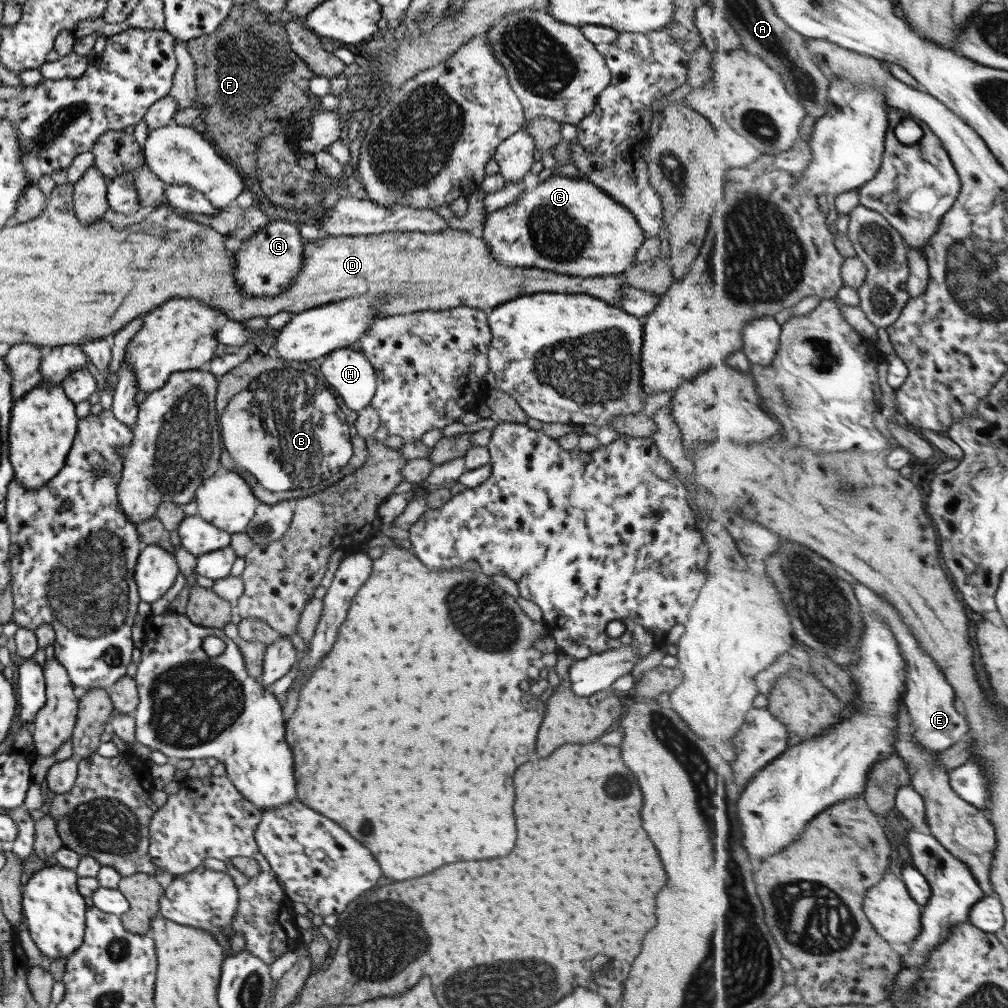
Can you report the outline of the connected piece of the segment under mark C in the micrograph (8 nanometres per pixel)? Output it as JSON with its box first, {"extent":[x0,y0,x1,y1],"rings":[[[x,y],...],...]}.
{"extent":[483,174,646,278],"rings":[[[552,174],[546,181],[538,183],[534,190],[525,190],[512,205],[488,214],[483,240],[488,244],[490,254],[504,266],[520,264],[587,278],[620,275],[629,267],[635,267],[632,260],[646,239],[634,214],[612,200],[601,188],[586,178]]]}

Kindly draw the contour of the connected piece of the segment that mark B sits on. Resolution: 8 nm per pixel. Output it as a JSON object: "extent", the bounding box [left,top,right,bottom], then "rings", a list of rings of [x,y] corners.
{"extent":[215,351,367,504],"rings":[[[251,351],[244,362],[233,367],[219,381],[222,384],[234,384],[236,388],[246,388],[218,390],[215,398],[223,447],[222,466],[232,471],[236,470],[234,466],[238,466],[238,470],[244,470],[244,473],[250,474],[259,485],[269,490],[270,498],[264,498],[264,504],[310,496],[316,489],[328,488],[352,474],[367,459],[366,441],[355,427],[357,412],[346,408],[344,402],[338,406],[336,397],[326,386],[323,372],[305,362],[285,361],[273,354],[263,355]]]}

